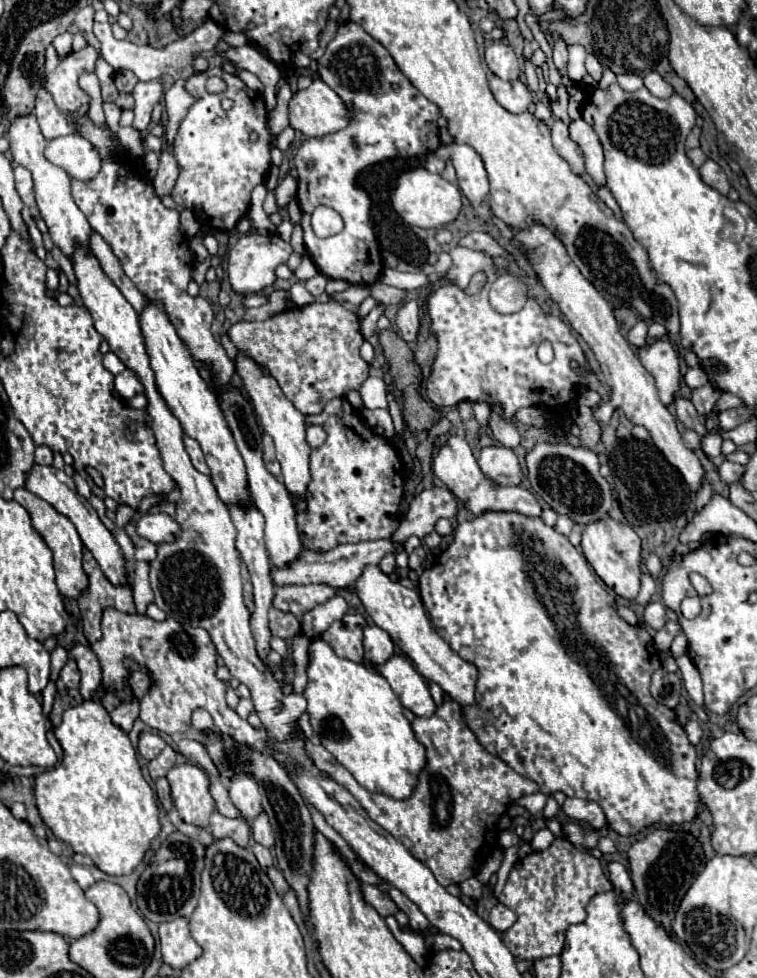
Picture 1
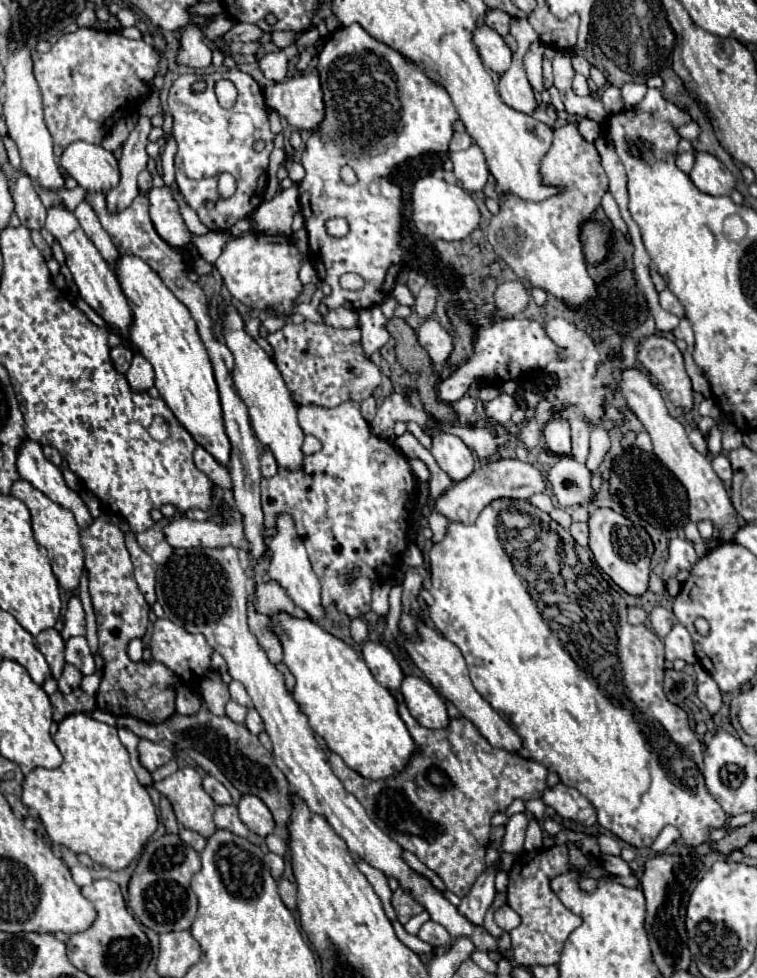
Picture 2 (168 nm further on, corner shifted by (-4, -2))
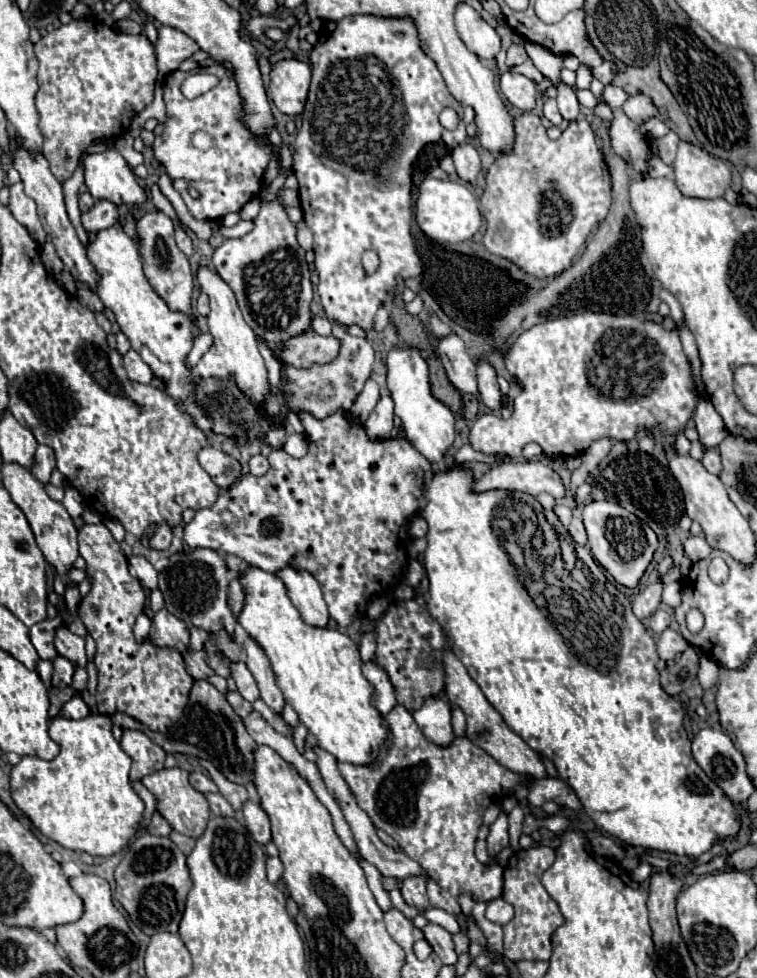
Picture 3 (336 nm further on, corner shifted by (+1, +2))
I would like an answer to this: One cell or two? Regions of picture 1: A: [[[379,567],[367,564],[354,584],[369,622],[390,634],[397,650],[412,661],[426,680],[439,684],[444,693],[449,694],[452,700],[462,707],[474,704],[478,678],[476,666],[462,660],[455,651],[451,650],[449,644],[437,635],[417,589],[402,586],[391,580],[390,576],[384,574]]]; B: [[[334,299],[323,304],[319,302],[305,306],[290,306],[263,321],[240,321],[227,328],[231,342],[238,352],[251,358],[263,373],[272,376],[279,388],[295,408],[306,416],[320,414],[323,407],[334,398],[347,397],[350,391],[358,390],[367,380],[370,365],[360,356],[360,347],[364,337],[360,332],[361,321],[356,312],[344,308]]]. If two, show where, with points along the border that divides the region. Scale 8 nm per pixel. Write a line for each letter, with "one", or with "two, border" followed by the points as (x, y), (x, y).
A: one
B: one

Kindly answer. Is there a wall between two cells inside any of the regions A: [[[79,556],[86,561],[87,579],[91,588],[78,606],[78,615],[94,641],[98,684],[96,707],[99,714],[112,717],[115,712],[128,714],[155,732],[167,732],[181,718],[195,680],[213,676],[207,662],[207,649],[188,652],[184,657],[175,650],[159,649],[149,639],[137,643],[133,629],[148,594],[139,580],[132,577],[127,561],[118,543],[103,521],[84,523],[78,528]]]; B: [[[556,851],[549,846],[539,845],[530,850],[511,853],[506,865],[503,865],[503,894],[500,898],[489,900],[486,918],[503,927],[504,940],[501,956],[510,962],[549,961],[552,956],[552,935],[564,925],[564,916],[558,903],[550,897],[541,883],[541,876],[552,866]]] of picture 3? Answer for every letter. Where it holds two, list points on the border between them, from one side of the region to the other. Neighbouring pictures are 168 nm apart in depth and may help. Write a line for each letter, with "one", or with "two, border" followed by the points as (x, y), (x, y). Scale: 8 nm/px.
A: two, border (183, 657), (185, 671), (194, 681)
B: two, border (501, 897), (512, 906), (514, 911), (514, 915), (502, 926)

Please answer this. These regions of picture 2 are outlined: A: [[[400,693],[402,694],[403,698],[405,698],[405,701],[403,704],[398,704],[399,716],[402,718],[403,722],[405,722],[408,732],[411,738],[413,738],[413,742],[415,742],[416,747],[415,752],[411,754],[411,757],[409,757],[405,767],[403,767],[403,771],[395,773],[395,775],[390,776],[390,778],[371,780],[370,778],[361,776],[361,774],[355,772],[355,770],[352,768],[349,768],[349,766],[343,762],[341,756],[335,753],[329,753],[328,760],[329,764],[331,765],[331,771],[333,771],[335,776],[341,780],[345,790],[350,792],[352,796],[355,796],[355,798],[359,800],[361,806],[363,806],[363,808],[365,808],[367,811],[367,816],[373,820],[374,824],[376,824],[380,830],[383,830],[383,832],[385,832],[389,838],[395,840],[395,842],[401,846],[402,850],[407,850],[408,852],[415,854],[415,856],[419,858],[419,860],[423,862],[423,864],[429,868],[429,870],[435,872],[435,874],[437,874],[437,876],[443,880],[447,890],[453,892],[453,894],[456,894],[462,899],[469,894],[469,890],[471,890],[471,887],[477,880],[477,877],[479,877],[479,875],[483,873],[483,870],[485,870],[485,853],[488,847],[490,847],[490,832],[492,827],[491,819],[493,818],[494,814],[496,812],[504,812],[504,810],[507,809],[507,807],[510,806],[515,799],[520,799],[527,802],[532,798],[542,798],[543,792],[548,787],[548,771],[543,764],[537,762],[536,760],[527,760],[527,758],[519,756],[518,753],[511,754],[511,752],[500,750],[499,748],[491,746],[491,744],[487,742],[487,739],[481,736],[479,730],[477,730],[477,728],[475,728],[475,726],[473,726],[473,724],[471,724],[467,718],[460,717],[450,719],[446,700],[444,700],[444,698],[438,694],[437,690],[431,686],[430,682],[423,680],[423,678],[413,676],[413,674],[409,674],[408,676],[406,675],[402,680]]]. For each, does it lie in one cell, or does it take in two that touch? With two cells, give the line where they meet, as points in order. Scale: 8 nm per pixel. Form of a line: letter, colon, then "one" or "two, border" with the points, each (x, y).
A: two, border (404, 702), (408, 711), (424, 727), (439, 729), (447, 726), (450, 719)

